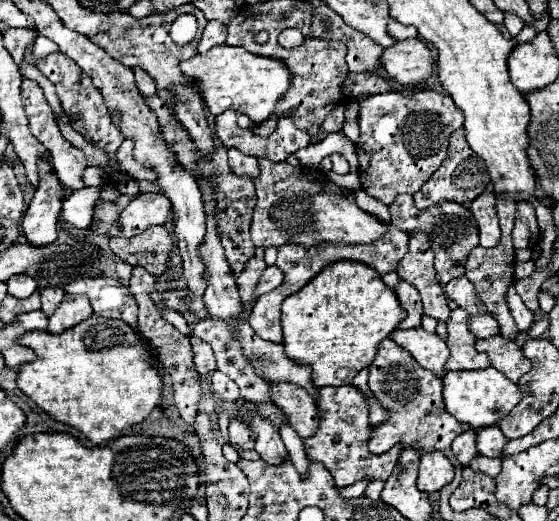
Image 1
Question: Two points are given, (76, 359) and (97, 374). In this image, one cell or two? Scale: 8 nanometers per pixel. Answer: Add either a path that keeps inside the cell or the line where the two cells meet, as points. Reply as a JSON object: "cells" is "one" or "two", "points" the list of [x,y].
{"cells":"one","points":[[88,367]]}

